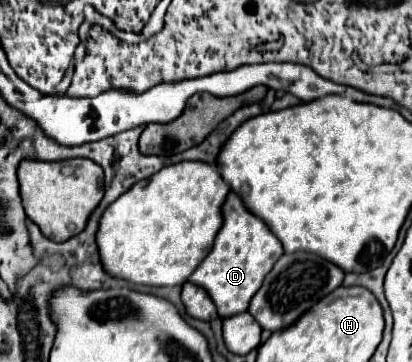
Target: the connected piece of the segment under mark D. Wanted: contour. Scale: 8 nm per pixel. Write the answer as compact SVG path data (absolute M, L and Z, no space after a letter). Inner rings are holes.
M229 193L223 203L223 225L215 237L213 249L201 261L201 265L189 277L189 283L203 287L213 299L217 313L221 319L247 311L251 297L263 283L263 277L271 271L275 261L283 255L283 247L275 235L267 229L267 225L251 215L241 199L235 193Z

